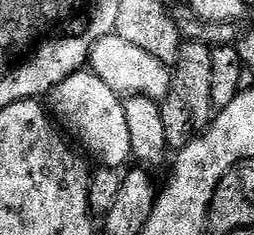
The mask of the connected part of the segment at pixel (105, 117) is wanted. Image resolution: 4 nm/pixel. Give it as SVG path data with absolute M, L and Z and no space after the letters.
M80 71L69 75L56 89L51 90L49 100L49 109L54 120L72 138L75 136L99 160L100 166L118 170L119 165L132 160L129 123L125 123L123 101L120 94L111 90L97 74L92 71Z

